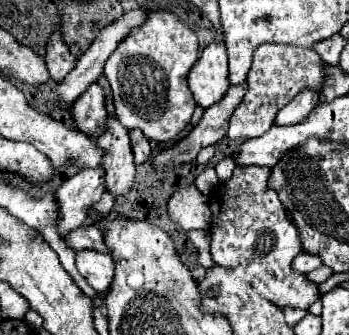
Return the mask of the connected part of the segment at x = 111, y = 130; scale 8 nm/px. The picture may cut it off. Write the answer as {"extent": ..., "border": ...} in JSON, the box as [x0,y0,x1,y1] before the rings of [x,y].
{"extent":[95,116,135,198],"border":[[[107,116],[107,124],[101,136],[95,138],[99,148],[107,148],[107,156],[103,156],[103,166],[107,168],[107,190],[117,198],[125,196],[135,184],[135,164],[133,152],[129,144],[129,130],[119,124],[117,116]]]}

